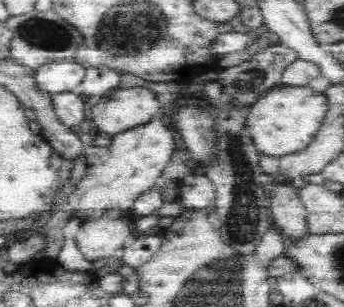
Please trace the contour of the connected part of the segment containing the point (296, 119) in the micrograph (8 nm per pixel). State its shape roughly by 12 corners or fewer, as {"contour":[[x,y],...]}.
{"contour":[[282,85],[250,107],[246,125],[262,157],[306,149],[328,103]]}

